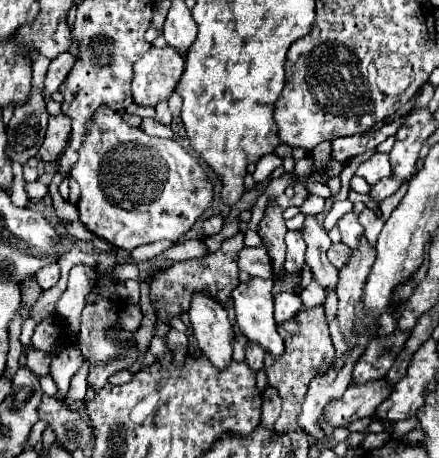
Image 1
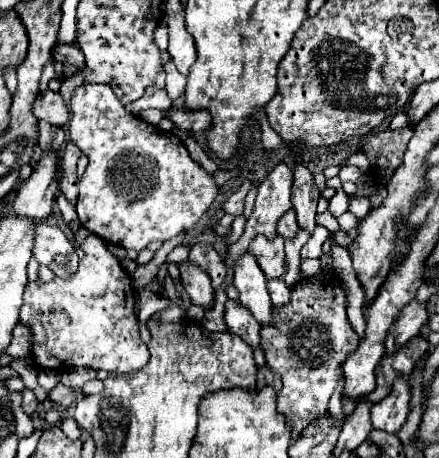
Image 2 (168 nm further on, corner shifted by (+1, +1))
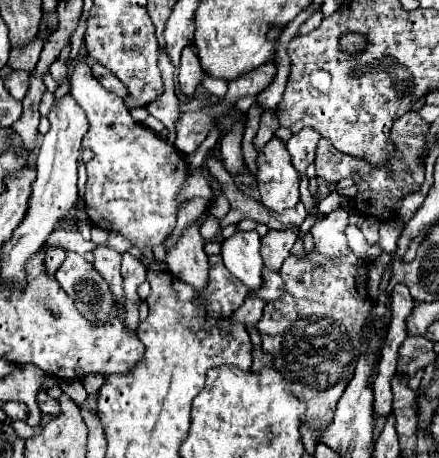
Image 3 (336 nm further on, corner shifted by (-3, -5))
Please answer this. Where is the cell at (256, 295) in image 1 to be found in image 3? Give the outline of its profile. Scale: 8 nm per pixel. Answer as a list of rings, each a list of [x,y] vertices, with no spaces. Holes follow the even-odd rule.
[[[235,231],[221,243],[221,255],[225,267],[251,291],[261,287],[263,259],[259,255],[259,233],[257,231]]]

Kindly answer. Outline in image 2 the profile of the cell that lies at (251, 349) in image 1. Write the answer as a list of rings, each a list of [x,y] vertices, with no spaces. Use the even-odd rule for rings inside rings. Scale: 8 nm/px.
[[[227,301],[225,305],[225,323],[229,327],[231,333],[239,335],[251,349],[261,347],[261,325],[257,325],[257,321],[253,321],[253,315],[237,301]]]

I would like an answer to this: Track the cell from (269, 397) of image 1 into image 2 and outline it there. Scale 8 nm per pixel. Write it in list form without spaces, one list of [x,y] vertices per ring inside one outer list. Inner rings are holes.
[[[261,367],[257,373],[257,389],[263,389],[267,385],[271,385],[273,389],[281,389],[281,377],[277,377],[277,373],[273,375],[269,367]]]

